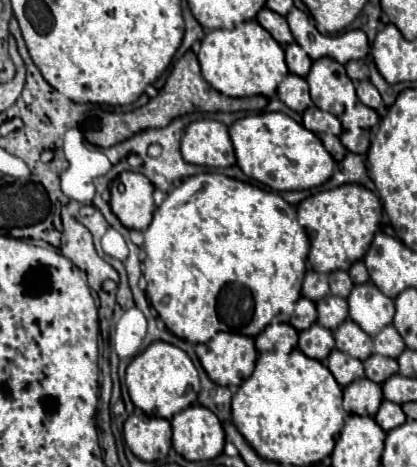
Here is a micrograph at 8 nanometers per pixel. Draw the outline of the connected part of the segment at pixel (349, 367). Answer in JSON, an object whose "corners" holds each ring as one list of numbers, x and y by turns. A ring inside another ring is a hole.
{"corners":[[332,350,332,354,326,358,326,366,328,370,332,370,332,376,336,378,336,382,340,382,340,386,348,386,356,378,364,376,362,362,340,350]]}

